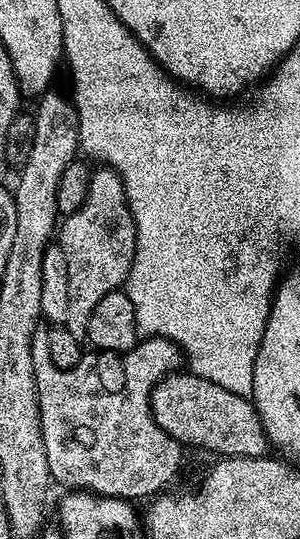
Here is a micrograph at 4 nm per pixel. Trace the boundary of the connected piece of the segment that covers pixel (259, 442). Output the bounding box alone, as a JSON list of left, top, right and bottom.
[150,371,268,457]

